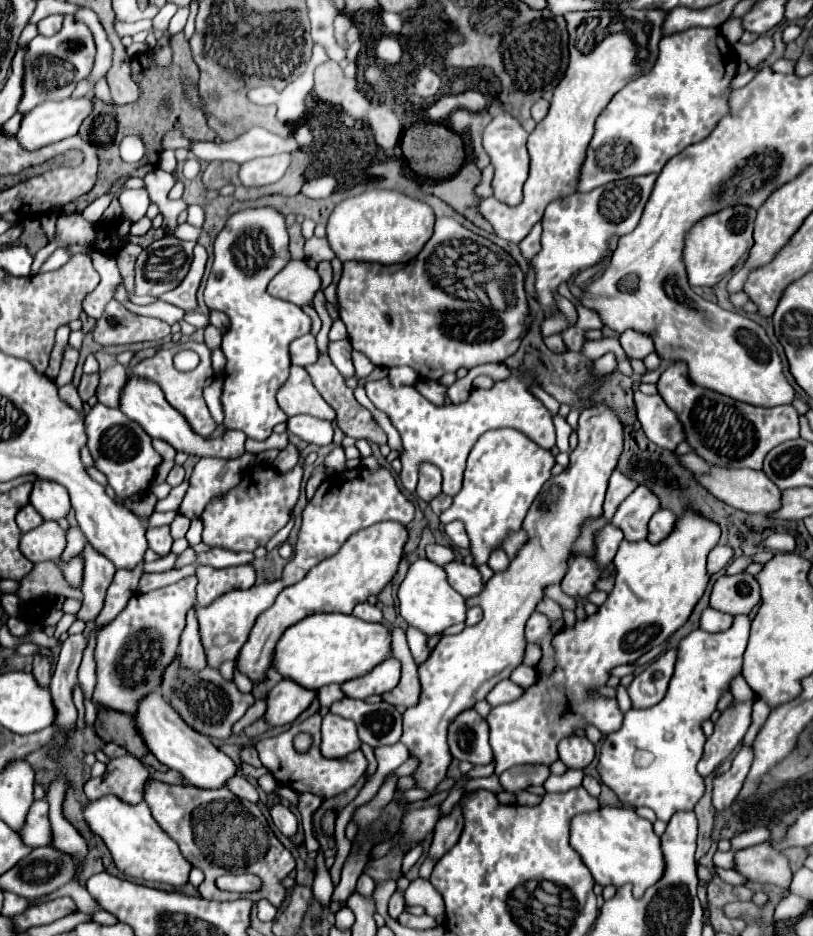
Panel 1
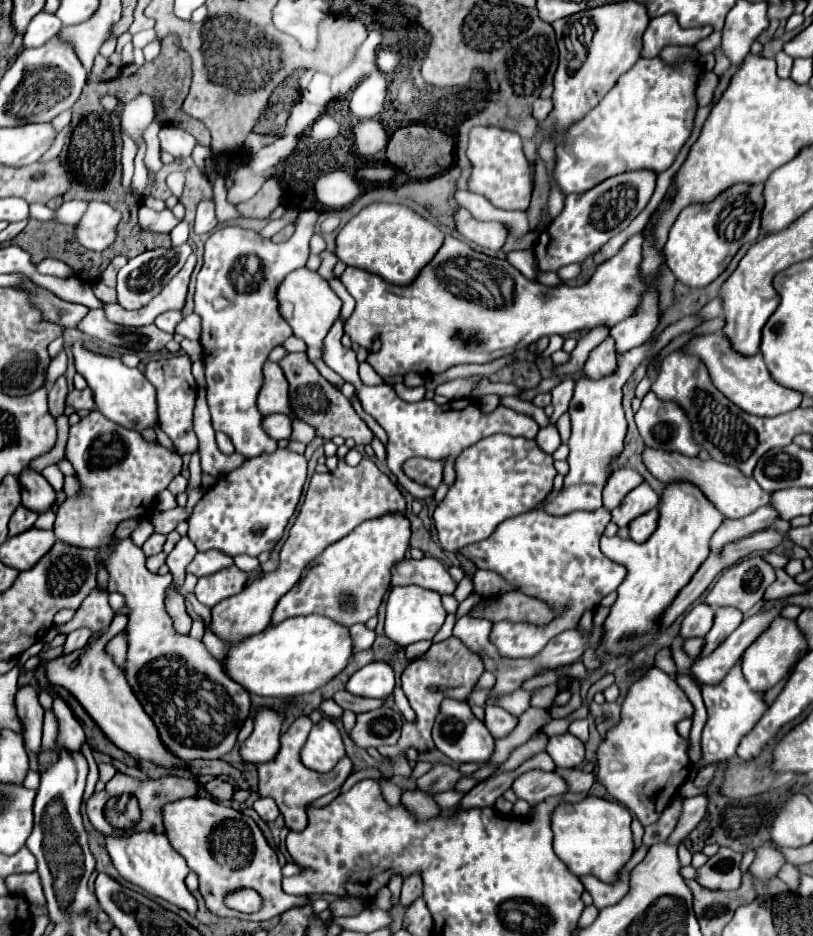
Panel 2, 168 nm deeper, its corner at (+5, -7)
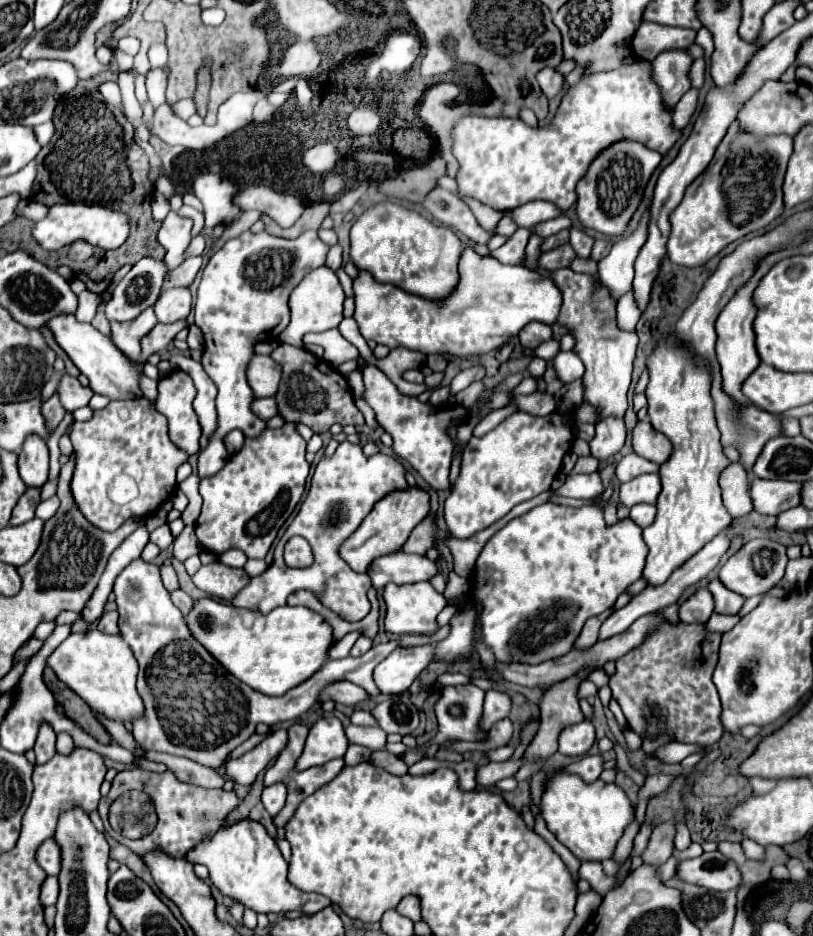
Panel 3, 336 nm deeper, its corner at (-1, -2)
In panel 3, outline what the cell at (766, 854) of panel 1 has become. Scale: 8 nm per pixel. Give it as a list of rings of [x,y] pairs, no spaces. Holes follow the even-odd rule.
[[[719,850],[705,852],[699,858],[683,860],[679,864],[677,876],[685,882],[709,888],[709,890],[731,890],[741,884],[741,874],[731,858],[723,856]]]

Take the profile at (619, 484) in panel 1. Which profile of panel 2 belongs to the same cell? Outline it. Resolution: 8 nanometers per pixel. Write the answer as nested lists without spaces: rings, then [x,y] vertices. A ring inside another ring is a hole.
[[[615,469],[611,475],[609,475],[609,479],[607,479],[607,483],[605,483],[605,491],[603,491],[603,505],[607,507],[607,509],[615,509],[621,501],[623,501],[623,497],[631,491],[631,489],[635,489],[637,485],[641,485],[643,483],[643,477],[637,473],[637,471],[633,471],[633,469]]]

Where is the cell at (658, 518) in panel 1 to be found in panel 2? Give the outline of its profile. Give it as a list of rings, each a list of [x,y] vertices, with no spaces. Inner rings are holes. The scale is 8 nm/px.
[[[653,509],[653,511],[647,511],[639,517],[635,517],[631,523],[629,523],[629,535],[633,541],[641,543],[645,539],[649,539],[649,535],[657,529],[657,515],[659,511]]]

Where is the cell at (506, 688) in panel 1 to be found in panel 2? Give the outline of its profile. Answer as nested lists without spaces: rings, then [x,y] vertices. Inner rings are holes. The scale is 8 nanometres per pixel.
[[[521,689],[521,691],[515,691],[513,695],[505,695],[505,699],[501,699],[501,703],[497,703],[497,705],[507,709],[515,717],[521,717],[531,705],[531,695],[533,695],[531,691]]]

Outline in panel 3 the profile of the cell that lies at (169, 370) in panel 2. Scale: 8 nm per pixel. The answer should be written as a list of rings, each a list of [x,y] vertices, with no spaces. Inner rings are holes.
[[[171,370],[159,382],[159,396],[155,408],[169,420],[171,440],[187,454],[195,454],[199,450],[201,438],[201,426],[193,410],[193,398],[193,380],[183,370]]]

